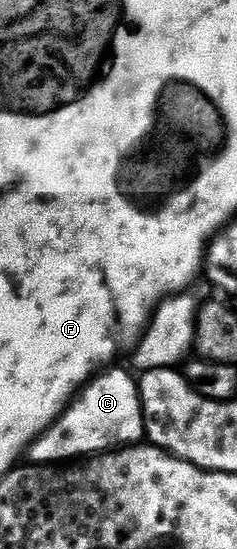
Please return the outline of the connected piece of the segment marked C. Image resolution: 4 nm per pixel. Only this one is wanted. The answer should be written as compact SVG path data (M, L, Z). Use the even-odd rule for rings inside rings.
M103 370L97 377L91 379L70 406L62 412L62 416L30 446L28 459L31 464L60 465L65 461L76 461L81 457L89 457L111 449L138 445L143 442L142 400L138 396L135 376L130 376L126 371L114 370Z

